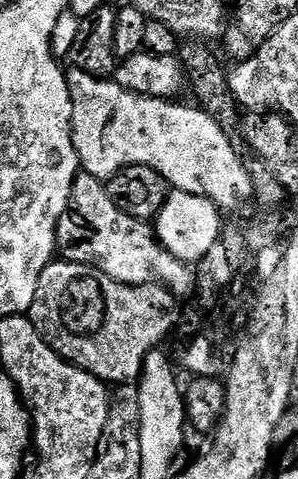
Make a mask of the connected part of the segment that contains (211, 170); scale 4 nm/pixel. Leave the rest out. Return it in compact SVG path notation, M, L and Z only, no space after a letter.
M71 70L66 80L72 90L70 116L72 118L72 145L79 156L81 168L102 181L119 173L127 166L148 166L158 171L160 177L173 190L204 196L217 202L232 199L231 136L202 107L178 105L173 100L163 100L128 91L112 79L100 79Z

